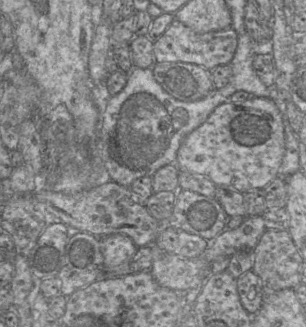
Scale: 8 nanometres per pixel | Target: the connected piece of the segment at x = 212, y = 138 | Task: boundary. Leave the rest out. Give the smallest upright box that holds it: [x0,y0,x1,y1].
[175,97,284,193]

